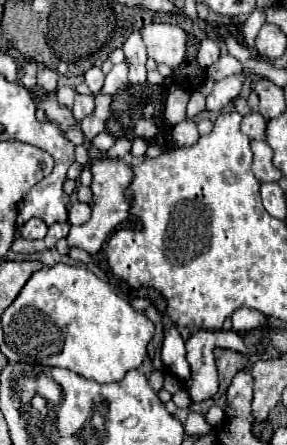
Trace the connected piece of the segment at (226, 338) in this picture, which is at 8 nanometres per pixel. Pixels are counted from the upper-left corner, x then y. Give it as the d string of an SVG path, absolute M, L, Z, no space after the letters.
M197 331L187 341L187 361L193 369L191 379L185 383L187 393L195 403L211 399L219 388L218 372L215 369L215 347L231 349L239 353L259 353L263 351L263 345L245 345L243 339L233 331Z

